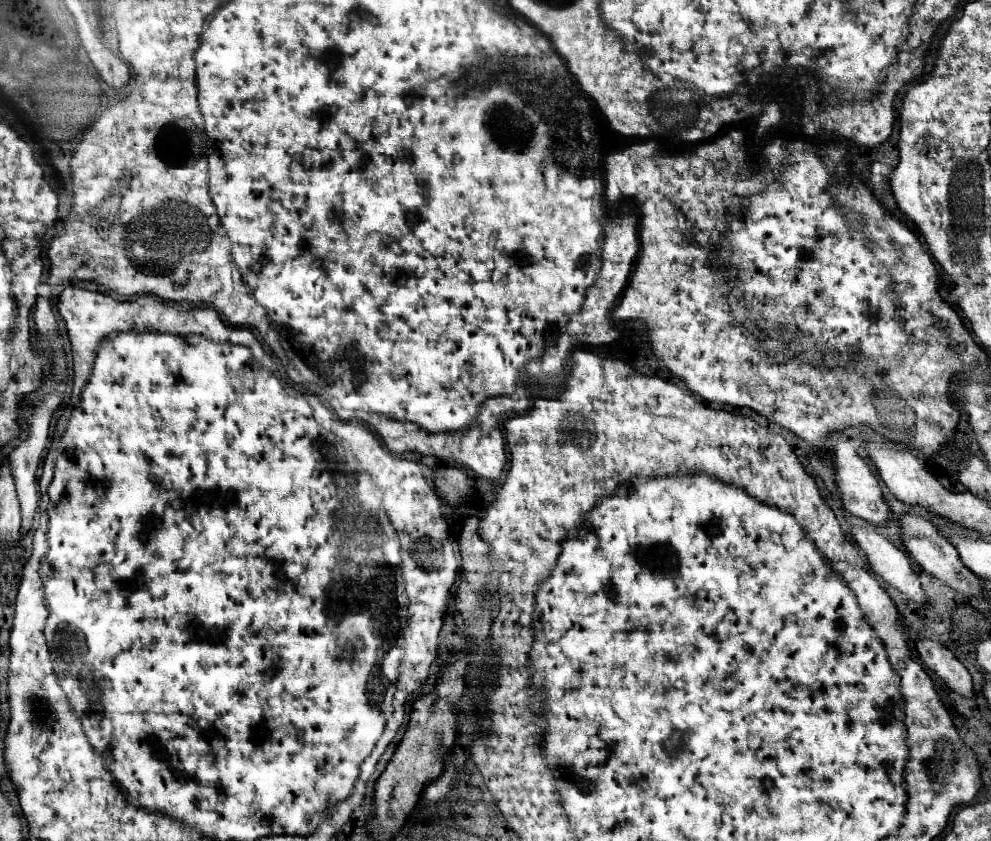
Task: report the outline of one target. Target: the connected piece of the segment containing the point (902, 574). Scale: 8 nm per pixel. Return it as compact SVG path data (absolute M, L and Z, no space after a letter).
M851 516L849 526L857 544L865 550L871 570L881 576L889 586L895 586L905 596L909 596L915 604L925 604L927 596L919 584L917 574L911 570L907 554L893 546L881 534L873 532L871 526L863 526L863 520L855 516Z

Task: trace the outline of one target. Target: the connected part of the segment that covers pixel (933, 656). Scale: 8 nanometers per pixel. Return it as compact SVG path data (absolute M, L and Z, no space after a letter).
M917 640L917 650L923 664L933 670L953 692L965 698L975 698L969 670L943 644L933 640Z

